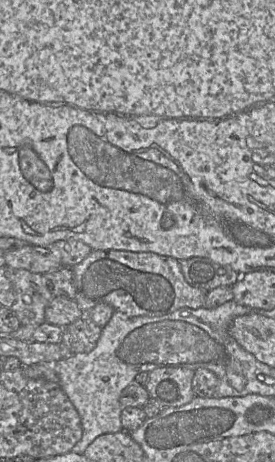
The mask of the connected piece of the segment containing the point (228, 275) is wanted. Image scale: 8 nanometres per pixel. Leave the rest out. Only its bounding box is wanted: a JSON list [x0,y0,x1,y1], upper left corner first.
[179,257,242,292]

